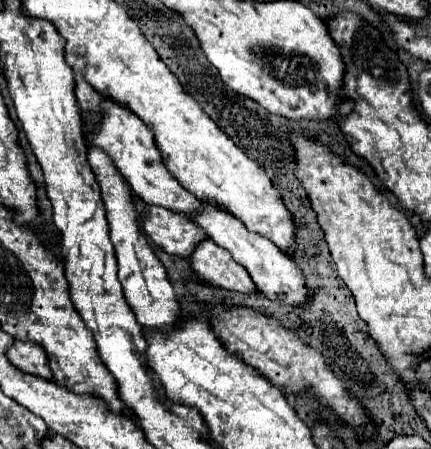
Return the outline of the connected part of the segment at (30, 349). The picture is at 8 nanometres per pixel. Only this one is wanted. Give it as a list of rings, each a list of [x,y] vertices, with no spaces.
[[[14,340],[14,344],[6,350],[8,360],[22,372],[40,376],[40,378],[52,378],[50,366],[48,366],[48,356],[44,348],[40,348],[36,342],[22,342]]]

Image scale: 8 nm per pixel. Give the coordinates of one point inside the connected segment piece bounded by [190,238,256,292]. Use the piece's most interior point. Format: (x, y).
(209, 262)

